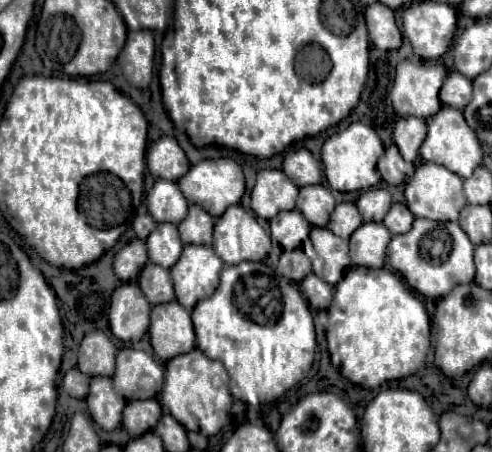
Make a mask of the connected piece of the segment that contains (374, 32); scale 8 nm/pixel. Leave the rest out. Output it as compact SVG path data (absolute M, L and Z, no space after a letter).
M369 5L365 11L365 21L369 29L369 39L377 49L391 51L401 47L401 33L395 23L395 13L387 5Z

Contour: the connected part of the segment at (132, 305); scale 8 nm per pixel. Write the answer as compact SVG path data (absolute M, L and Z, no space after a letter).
M123 283L111 295L109 325L117 339L139 341L149 329L151 305L137 283Z

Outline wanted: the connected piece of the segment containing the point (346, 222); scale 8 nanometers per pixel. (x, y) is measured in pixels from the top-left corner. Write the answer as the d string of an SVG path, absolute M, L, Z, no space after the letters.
M337 203L337 207L331 213L331 221L329 221L329 229L339 235L341 239L349 239L351 233L363 223L357 207L353 203Z

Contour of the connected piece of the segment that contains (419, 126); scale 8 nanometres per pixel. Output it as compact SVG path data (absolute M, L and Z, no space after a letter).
M403 117L395 123L393 141L399 147L405 161L417 161L419 147L425 141L425 121L419 117Z

